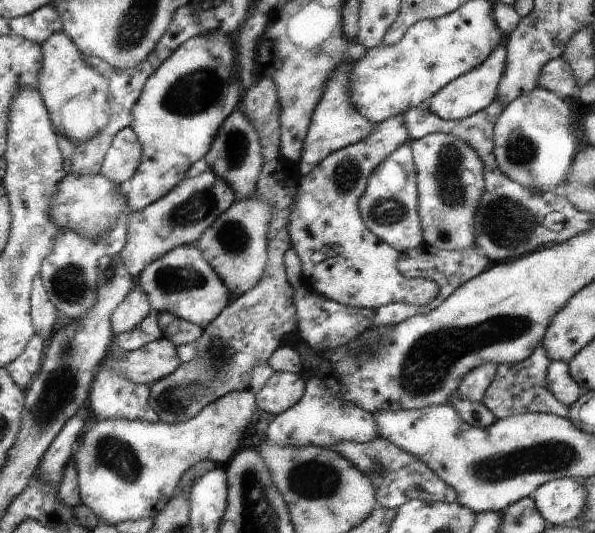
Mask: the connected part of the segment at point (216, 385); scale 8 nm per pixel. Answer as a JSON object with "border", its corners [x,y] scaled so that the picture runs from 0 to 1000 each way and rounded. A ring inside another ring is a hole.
{"border":[[[455,148],[429,150],[429,161],[422,161],[415,169],[415,184],[408,184],[408,210],[432,240],[449,296],[449,311],[442,311],[442,341],[435,341],[432,356],[457,398],[450,497],[440,525],[425,542],[395,557],[360,602],[339,617],[339,629],[328,640],[331,668],[303,683],[292,700],[252,722],[249,762],[281,795],[314,790],[331,780],[348,760],[382,737],[420,732],[429,690],[452,677],[462,655],[472,649],[476,630],[503,619],[494,538],[482,522],[477,484],[482,469],[492,465],[489,402],[511,317],[503,310],[499,319],[499,311],[482,304],[476,296],[477,289],[472,289],[472,195]]]}

